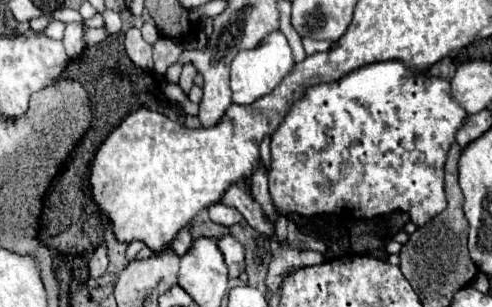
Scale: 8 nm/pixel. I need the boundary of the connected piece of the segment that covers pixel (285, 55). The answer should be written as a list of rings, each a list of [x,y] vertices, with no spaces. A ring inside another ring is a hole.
[[[273,31],[259,47],[239,51],[237,57],[231,63],[231,93],[233,103],[237,105],[251,105],[255,99],[269,95],[285,75],[289,75],[295,67],[291,47],[287,43],[287,37],[281,31]]]

